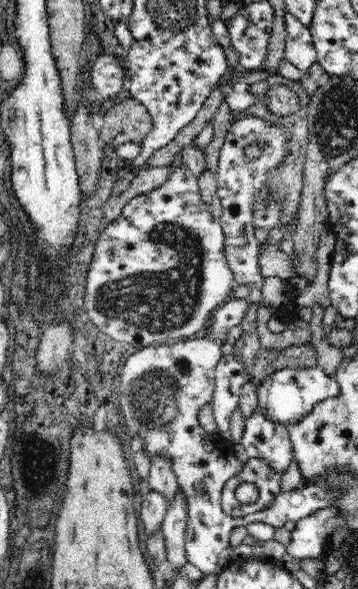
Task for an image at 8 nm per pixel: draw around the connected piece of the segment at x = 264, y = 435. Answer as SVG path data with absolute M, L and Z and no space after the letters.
M260 408L245 420L239 442L250 458L267 462L273 471L285 473L290 462L294 461L288 428L285 424L267 418Z

